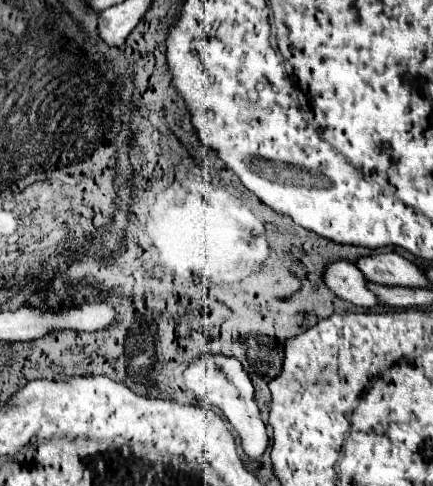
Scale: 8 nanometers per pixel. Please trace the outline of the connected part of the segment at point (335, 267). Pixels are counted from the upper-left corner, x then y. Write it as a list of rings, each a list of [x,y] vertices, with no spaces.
[[[332,263],[332,267],[328,267],[328,271],[324,273],[324,281],[340,299],[354,305],[376,307],[380,303],[376,293],[368,287],[368,279],[364,277],[364,273],[352,263]]]

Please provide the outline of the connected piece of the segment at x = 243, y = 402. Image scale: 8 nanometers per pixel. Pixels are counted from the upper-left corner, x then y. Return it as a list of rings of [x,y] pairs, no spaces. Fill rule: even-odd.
[[[202,357],[196,359],[188,365],[188,369],[184,371],[184,379],[186,379],[186,387],[206,399],[210,405],[218,407],[226,419],[230,421],[230,425],[238,431],[240,439],[242,439],[242,449],[248,455],[248,459],[252,463],[260,463],[264,451],[268,449],[268,435],[266,435],[266,427],[260,419],[256,401],[254,401],[254,387],[250,383],[248,373],[242,369],[238,359],[232,357]]]

